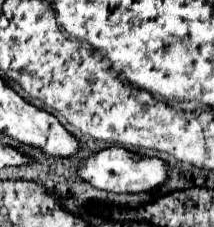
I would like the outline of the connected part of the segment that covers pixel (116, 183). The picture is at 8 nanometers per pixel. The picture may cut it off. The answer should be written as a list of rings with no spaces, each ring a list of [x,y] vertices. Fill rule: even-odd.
[[[108,147],[96,155],[90,155],[88,159],[80,159],[76,173],[82,181],[86,181],[96,189],[114,191],[114,193],[142,193],[142,191],[152,191],[166,181],[168,165],[156,157],[144,157],[126,151],[122,147]]]

